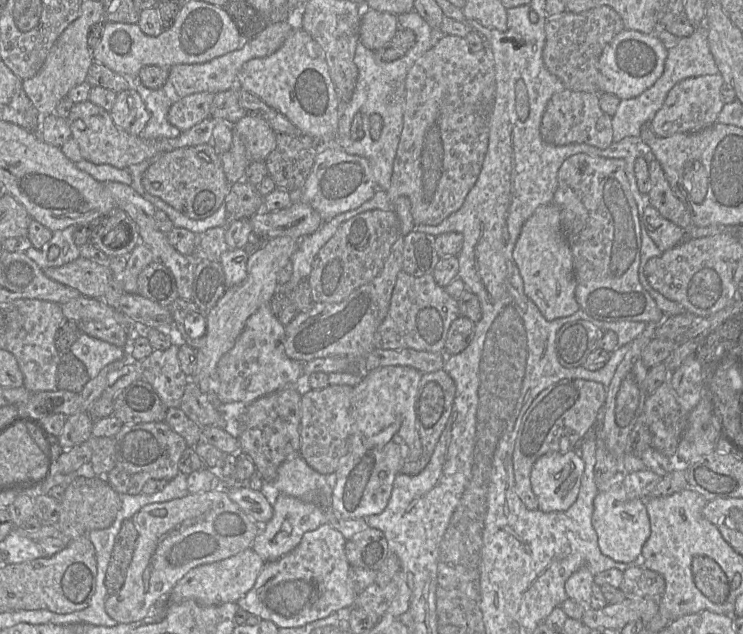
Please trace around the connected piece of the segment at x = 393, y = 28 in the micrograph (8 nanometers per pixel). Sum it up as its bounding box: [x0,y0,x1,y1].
[360,9,400,51]

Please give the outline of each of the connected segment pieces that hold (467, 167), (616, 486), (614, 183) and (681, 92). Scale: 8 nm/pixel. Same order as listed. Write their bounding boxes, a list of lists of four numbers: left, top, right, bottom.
[[387,35,496,226],[592,480,650,564],[552,153,665,324],[650,73,725,137]]

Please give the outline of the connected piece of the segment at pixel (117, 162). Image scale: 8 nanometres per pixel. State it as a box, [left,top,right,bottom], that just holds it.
[67,100,218,169]

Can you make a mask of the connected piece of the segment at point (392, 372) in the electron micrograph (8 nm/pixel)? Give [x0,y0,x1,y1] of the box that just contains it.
[332,367,422,519]

